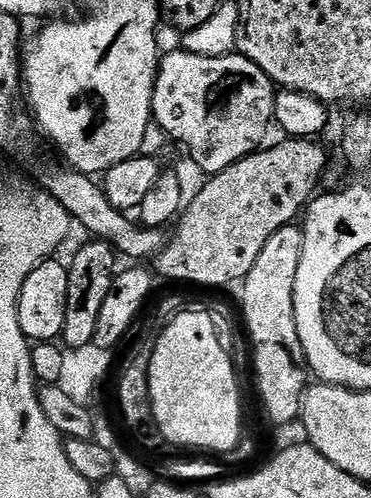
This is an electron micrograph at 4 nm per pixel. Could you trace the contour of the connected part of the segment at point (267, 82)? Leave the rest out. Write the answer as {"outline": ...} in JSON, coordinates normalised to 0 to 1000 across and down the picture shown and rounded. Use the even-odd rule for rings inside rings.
{"outline":[[[482,102],[485,106],[458,106],[434,116],[426,133],[426,157],[415,169],[415,223],[410,229],[412,241],[442,261],[450,277],[461,285],[482,283],[496,297],[512,305],[512,315],[555,345],[555,351],[574,351],[604,343],[615,335],[625,335],[642,323],[655,323],[658,317],[674,313],[677,307],[693,307],[709,297],[706,281],[717,275],[717,265],[725,263],[728,251],[741,249],[739,217],[749,205],[749,187],[744,173],[722,151],[712,151],[712,143],[701,143],[701,135],[690,135],[690,127],[679,127],[679,118],[668,118],[650,102],[628,102],[604,108],[598,114],[553,114],[550,110],[509,106],[504,102]]]}

